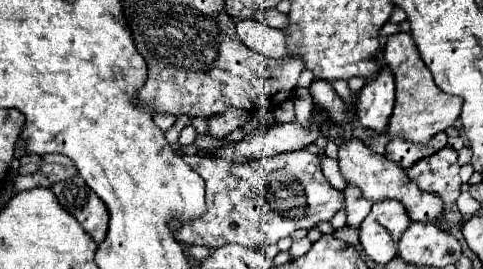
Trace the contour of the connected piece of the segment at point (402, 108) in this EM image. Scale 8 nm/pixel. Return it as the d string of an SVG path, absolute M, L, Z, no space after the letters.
M394 33L388 37L384 47L384 61L396 79L396 103L388 121L390 137L402 137L406 141L424 143L434 133L454 125L460 115L462 99L456 95L446 95L442 89L436 87L432 73L424 65L410 33Z

